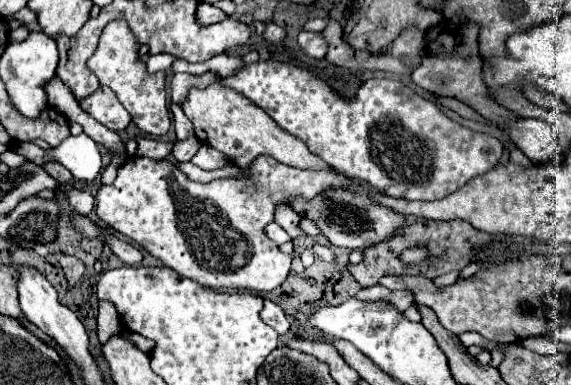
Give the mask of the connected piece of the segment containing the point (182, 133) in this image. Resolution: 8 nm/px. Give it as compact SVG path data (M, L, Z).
M171 105L171 111L173 111L173 119L175 119L175 133L177 133L177 139L187 139L191 137L195 131L191 127L191 121L187 119L187 115L183 113L183 109L179 105Z

